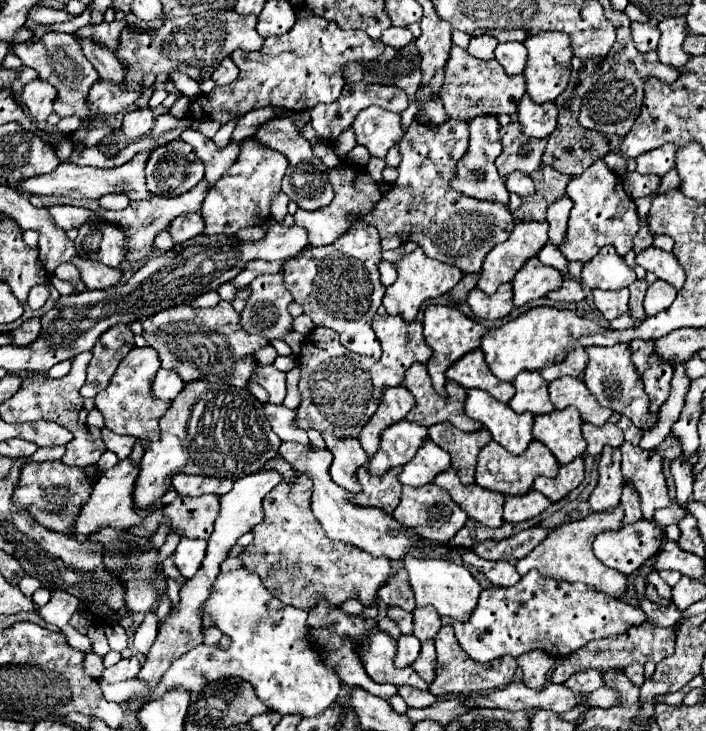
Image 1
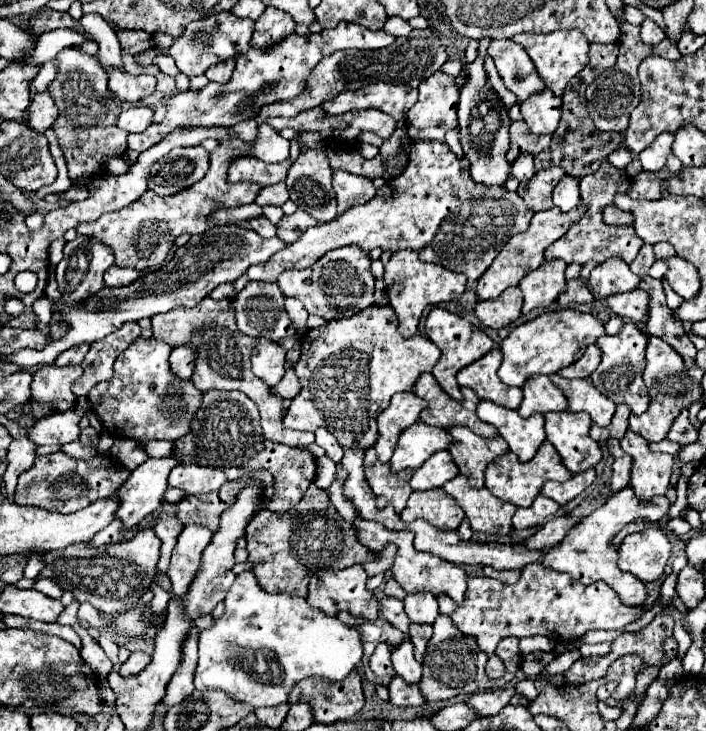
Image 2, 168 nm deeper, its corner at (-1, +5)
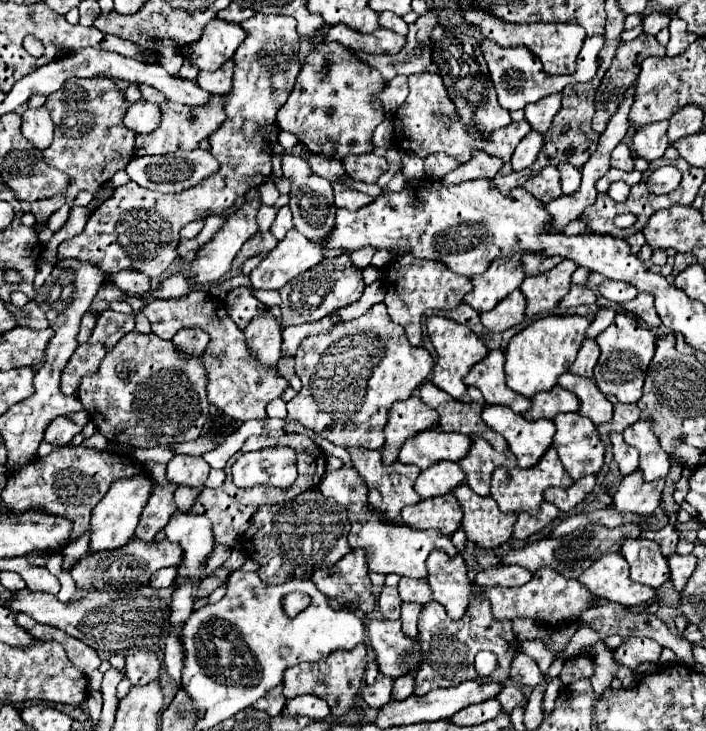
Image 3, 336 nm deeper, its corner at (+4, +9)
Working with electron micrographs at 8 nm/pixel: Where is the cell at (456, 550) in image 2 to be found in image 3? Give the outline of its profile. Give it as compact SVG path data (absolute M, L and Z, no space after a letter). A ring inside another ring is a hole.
M628 523L628 525L620 525L620 527L602 527L602 525L588 525L584 529L576 529L570 535L558 537L558 539L540 539L534 541L522 549L512 549L506 555L502 555L502 565L522 565L528 571L536 571L542 565L550 565L556 571L560 571L564 577L576 579L594 559L602 557L604 553L618 553L624 539L628 537L640 537L642 527L636 523Z

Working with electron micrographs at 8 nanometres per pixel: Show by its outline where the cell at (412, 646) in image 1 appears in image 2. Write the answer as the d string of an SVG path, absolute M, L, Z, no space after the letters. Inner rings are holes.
M405 639L393 653L391 653L391 659L393 659L393 669L399 677L403 677L403 681L407 685L413 685L413 683L419 683L421 681L421 673L423 673L423 667L419 661L415 661L413 657L413 647L411 647L411 641Z

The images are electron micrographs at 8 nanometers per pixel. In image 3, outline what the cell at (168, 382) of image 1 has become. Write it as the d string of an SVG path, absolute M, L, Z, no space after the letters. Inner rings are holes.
M182 329L172 339L172 343L178 347L178 353L186 359L190 355L202 355L208 341L210 337L202 329Z

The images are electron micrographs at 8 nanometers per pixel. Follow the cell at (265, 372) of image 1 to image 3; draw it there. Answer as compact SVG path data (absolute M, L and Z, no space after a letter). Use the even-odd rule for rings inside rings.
M270 311L260 313L246 329L246 345L258 363L266 369L274 369L282 355L282 331Z

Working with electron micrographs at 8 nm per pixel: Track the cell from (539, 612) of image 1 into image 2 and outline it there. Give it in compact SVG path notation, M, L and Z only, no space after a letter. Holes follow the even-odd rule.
M541 563L527 565L521 571L519 583L515 583L515 585L505 585L505 583L499 583L497 579L489 579L489 577L469 577L463 603L453 603L453 599L449 595L439 595L437 599L439 599L441 613L449 615L461 633L475 635L481 651L485 651L487 655L493 655L499 639L505 639L505 637L521 639L521 637L545 635L549 639L555 639L555 643L567 643L567 641L575 641L575 639L583 637L591 629L621 629L627 623L643 617L641 607L623 605L619 601L617 593L611 587L607 587L605 583L593 583L593 585L585 587L579 581L575 581L571 575L543 567Z

